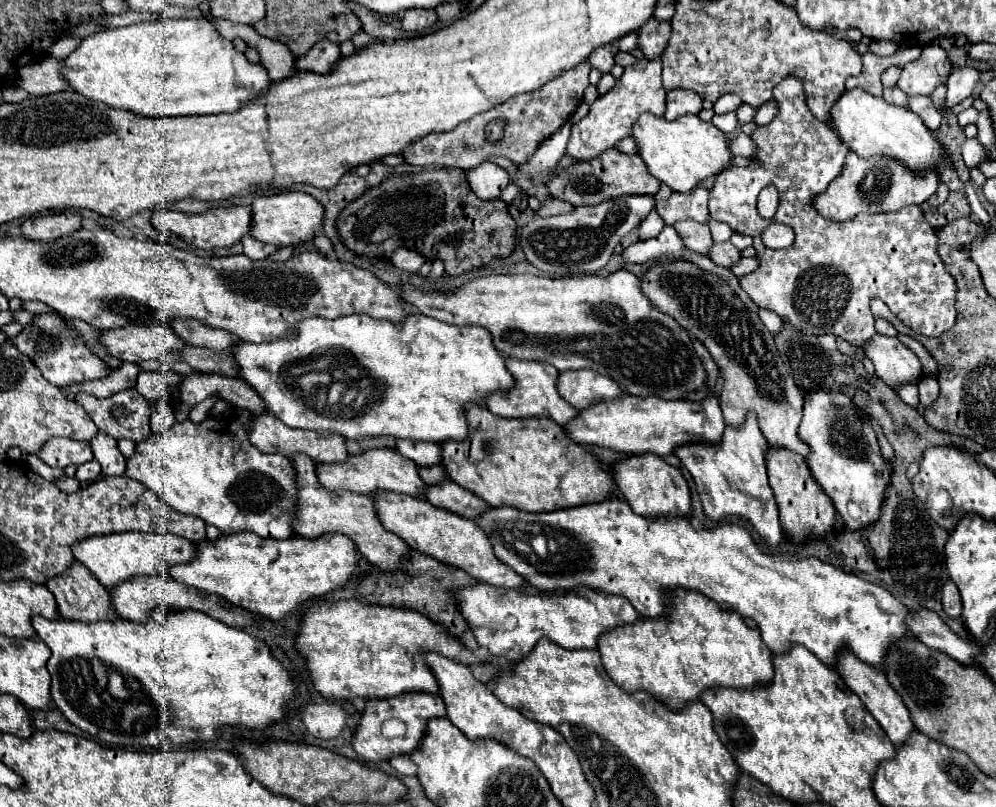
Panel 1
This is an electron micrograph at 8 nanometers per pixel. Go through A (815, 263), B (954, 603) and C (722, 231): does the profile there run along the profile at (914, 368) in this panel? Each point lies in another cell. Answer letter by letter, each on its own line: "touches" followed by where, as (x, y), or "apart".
A: touches (869, 341)
B: apart
C: apart

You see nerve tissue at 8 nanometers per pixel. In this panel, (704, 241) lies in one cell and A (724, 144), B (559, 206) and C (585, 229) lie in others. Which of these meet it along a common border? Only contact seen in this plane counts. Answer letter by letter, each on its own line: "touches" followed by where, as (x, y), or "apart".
A: apart
B: apart
C: apart

